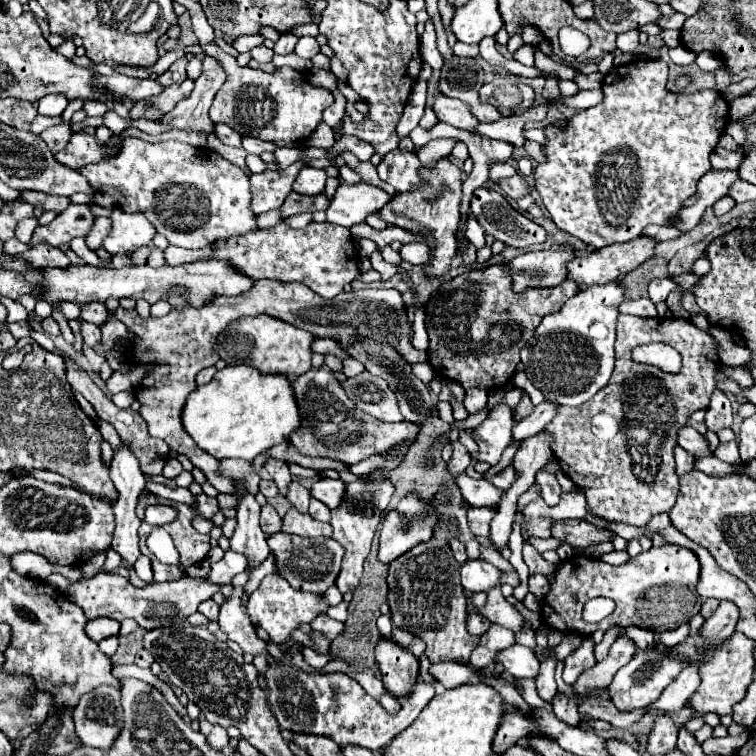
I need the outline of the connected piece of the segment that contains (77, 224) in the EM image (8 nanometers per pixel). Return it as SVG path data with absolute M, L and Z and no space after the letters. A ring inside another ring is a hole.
M69 205L49 225L35 229L31 245L37 245L41 241L47 241L53 247L71 243L73 237L87 237L93 223L95 215L91 213L91 205Z

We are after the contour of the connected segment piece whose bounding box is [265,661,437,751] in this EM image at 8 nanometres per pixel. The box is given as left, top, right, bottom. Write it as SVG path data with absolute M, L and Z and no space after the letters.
M279 661L279 665L271 665L265 673L269 695L267 703L271 705L279 727L291 729L295 733L315 733L315 735L327 735L333 737L337 745L357 743L367 749L381 749L387 745L395 735L399 735L403 729L407 729L421 709L435 697L435 687L423 681L417 681L411 695L405 699L399 699L401 711L397 715L389 715L379 701L375 701L371 695L363 691L363 687L347 677L345 673L329 673L329 675L309 675L297 667L293 667L287 661Z

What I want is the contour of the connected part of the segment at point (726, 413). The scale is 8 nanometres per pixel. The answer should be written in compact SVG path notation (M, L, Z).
M715 391L711 395L705 425L709 431L715 431L715 433L721 431L723 427L733 427L733 407L723 391Z

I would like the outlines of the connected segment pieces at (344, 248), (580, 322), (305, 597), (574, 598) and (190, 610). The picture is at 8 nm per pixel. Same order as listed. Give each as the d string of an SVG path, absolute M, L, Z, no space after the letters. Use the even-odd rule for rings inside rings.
M283 223L257 229L239 237L215 241L215 259L231 261L233 267L249 275L251 279L277 279L299 281L311 287L325 299L339 295L347 283L359 275L359 255L349 229L331 223L315 223L305 229L289 229Z
M617 281L591 285L571 297L557 313L543 317L541 325L535 329L535 337L521 349L521 363L531 383L541 389L549 401L577 407L607 385L615 363L613 343L617 309L625 295L627 289Z
M267 575L259 589L253 591L253 595L249 597L249 603L247 603L247 613L251 617L251 623L257 625L257 627L263 627L271 641L275 641L277 645L281 643L287 643L289 647L293 645L289 635L293 629L299 627L299 623L311 623L313 617L317 617L319 613L325 613L327 611L327 601L319 601L315 593L301 593L301 591L295 591L283 577L279 575Z
M663 545L651 547L649 551L631 557L625 565L613 567L601 559L573 555L563 563L555 581L551 583L551 591L543 599L541 617L543 623L561 633L575 631L583 637L595 633L595 629L607 631L609 625L617 623L623 627L639 625L651 631L671 631L687 623L693 615L699 613L701 601L695 585L699 583L701 565L691 549L683 549L679 545ZM593 597L609 597L615 601L615 611L607 615L601 623L585 623L581 617L583 605Z
M99 571L91 579L81 579L73 583L67 589L67 599L71 599L75 605L79 605L87 619L95 617L113 617L117 621L123 621L127 617L135 619L139 627L143 629L155 629L155 627L171 627L179 625L183 619L193 615L197 611L197 605L205 599L211 599L213 593L217 593L221 585L209 583L207 579L177 579L177 581L167 581L167 583L151 583L143 589L133 587L129 579L117 575L117 573L105 573Z

